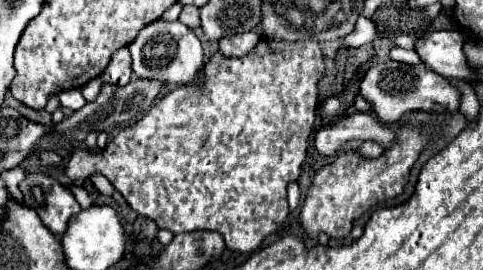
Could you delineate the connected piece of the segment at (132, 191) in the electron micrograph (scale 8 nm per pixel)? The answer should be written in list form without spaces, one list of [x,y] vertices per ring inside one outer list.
[[[262,36],[260,42],[242,58],[226,58],[218,50],[204,64],[204,70],[200,72],[200,80],[198,80],[196,86],[178,86],[172,92],[168,92],[158,104],[154,104],[150,108],[150,112],[146,112],[146,116],[140,122],[136,122],[136,124],[124,128],[120,134],[116,134],[106,144],[104,150],[96,150],[96,152],[88,150],[88,148],[74,150],[68,164],[64,166],[64,174],[72,182],[92,178],[94,174],[102,174],[126,198],[126,202],[130,204],[130,208],[134,212],[138,212],[144,218],[154,220],[160,230],[170,230],[172,234],[196,232],[196,230],[214,230],[214,232],[220,232],[224,236],[228,250],[232,250],[236,254],[250,254],[250,252],[258,250],[262,240],[266,236],[274,234],[288,216],[286,188],[288,188],[290,182],[294,182],[300,176],[300,166],[302,166],[302,162],[306,158],[306,150],[308,150],[306,142],[308,142],[308,136],[310,136],[310,132],[314,128],[314,120],[316,120],[318,82],[322,80],[324,74],[326,74],[324,54],[320,50],[320,44],[316,44],[316,42],[292,42],[292,44],[288,44],[288,42],[278,42],[278,40]]]

